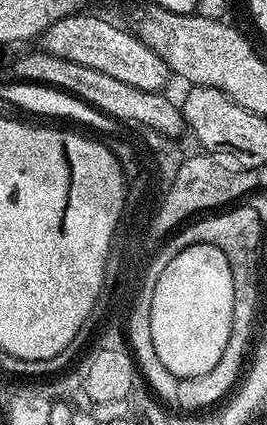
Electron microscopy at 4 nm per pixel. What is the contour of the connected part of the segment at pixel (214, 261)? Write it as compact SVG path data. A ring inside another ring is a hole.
M188 246L167 264L155 284L149 321L155 354L171 374L189 379L215 366L231 333L234 302L231 266L219 246Z

